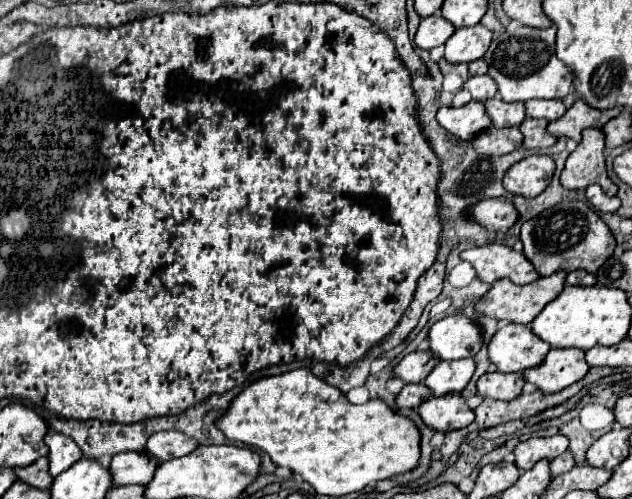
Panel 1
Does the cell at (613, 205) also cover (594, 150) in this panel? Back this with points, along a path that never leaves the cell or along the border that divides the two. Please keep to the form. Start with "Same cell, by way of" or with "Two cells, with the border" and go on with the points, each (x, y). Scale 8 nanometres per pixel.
Two cells, with the border (585, 189), (588, 186), (591, 186), (592, 184), (599, 184), (608, 196), (612, 197), (618, 195)

